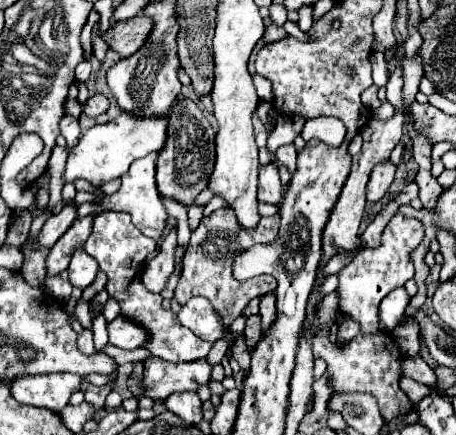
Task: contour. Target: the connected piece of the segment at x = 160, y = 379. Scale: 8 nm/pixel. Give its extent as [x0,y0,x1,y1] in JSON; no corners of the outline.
[142,357,212,401]

